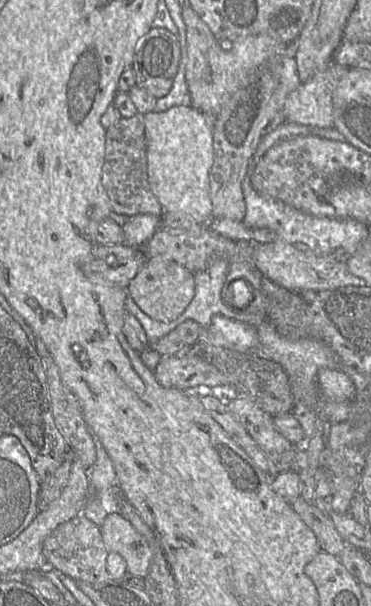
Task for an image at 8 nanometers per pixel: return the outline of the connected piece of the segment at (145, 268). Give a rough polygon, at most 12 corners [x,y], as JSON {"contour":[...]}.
{"contour":[[150,257],[126,290],[167,323],[195,294],[195,274]]}

